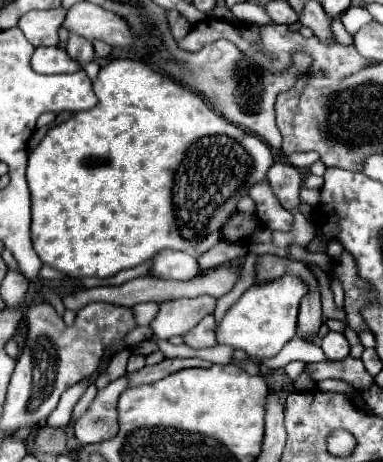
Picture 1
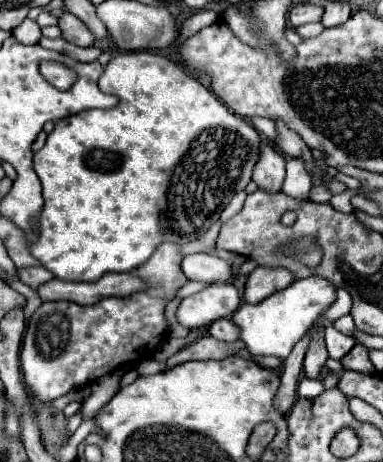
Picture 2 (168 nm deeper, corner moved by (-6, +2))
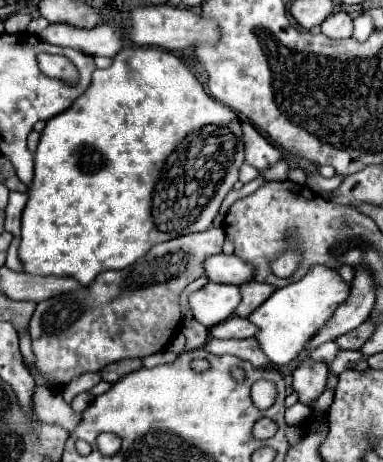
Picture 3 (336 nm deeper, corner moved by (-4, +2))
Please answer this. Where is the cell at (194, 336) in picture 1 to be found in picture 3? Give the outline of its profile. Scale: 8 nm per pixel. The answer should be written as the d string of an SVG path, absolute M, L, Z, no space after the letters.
M229 317L211 329L213 339L247 339L257 333L257 327L243 317Z

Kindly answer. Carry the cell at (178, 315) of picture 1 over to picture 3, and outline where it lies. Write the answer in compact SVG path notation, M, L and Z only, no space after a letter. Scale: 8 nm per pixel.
M207 283L203 289L199 289L189 297L193 317L209 329L229 319L239 301L241 293L237 285L219 285L219 283Z

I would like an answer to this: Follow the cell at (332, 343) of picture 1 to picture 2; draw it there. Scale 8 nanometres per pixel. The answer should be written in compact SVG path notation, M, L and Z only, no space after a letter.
M327 325L327 327L325 327L325 343L327 343L329 357L331 357L331 359L341 359L343 355L347 355L347 353L353 349L355 339L349 337L349 335L339 333L333 325Z

